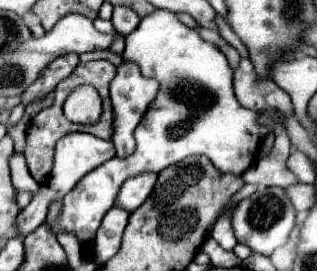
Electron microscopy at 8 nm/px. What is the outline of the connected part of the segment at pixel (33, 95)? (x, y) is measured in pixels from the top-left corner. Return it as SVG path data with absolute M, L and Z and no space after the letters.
M66 53L66 55L60 55L58 59L54 59L40 75L38 81L34 81L22 95L22 103L32 103L36 99L42 99L46 97L48 93L54 91L54 87L66 79L78 65L78 53Z

